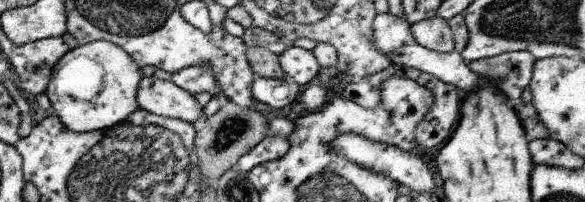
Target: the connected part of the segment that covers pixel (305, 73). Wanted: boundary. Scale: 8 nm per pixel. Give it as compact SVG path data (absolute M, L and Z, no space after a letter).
M289 45L288 50L280 57L281 68L284 73L301 86L305 87L314 79L320 71L320 63L317 63L316 55L307 49Z

